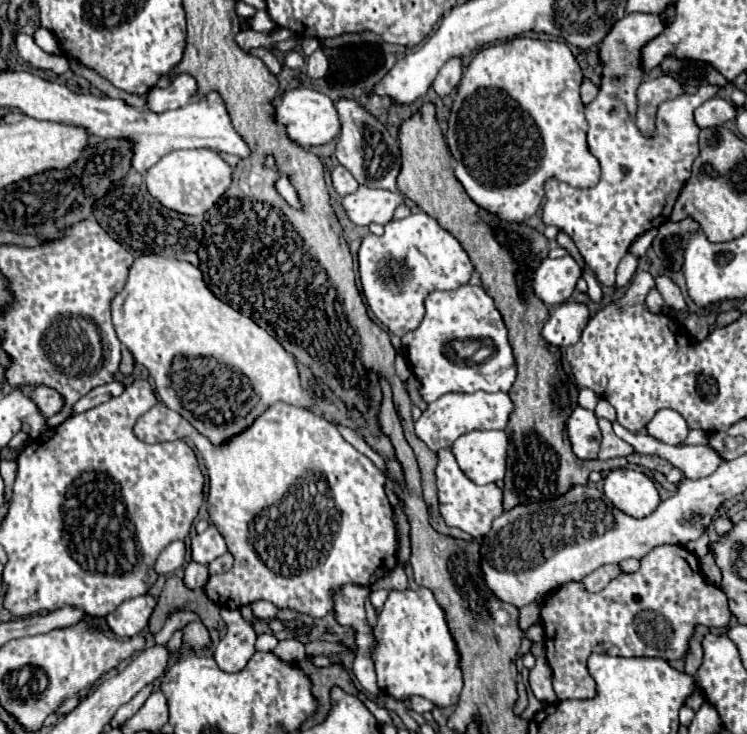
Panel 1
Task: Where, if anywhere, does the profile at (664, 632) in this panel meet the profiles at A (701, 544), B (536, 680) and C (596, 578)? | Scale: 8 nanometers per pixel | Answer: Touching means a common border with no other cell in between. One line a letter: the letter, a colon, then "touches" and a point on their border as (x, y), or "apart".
A: touches (692, 552)
B: touches (552, 678)
C: touches (598, 591)

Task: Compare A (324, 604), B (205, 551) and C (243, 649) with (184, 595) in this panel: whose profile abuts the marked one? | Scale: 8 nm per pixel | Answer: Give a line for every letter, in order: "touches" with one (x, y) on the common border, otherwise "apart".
A: touches (211, 599)
B: apart
C: touches (223, 619)

